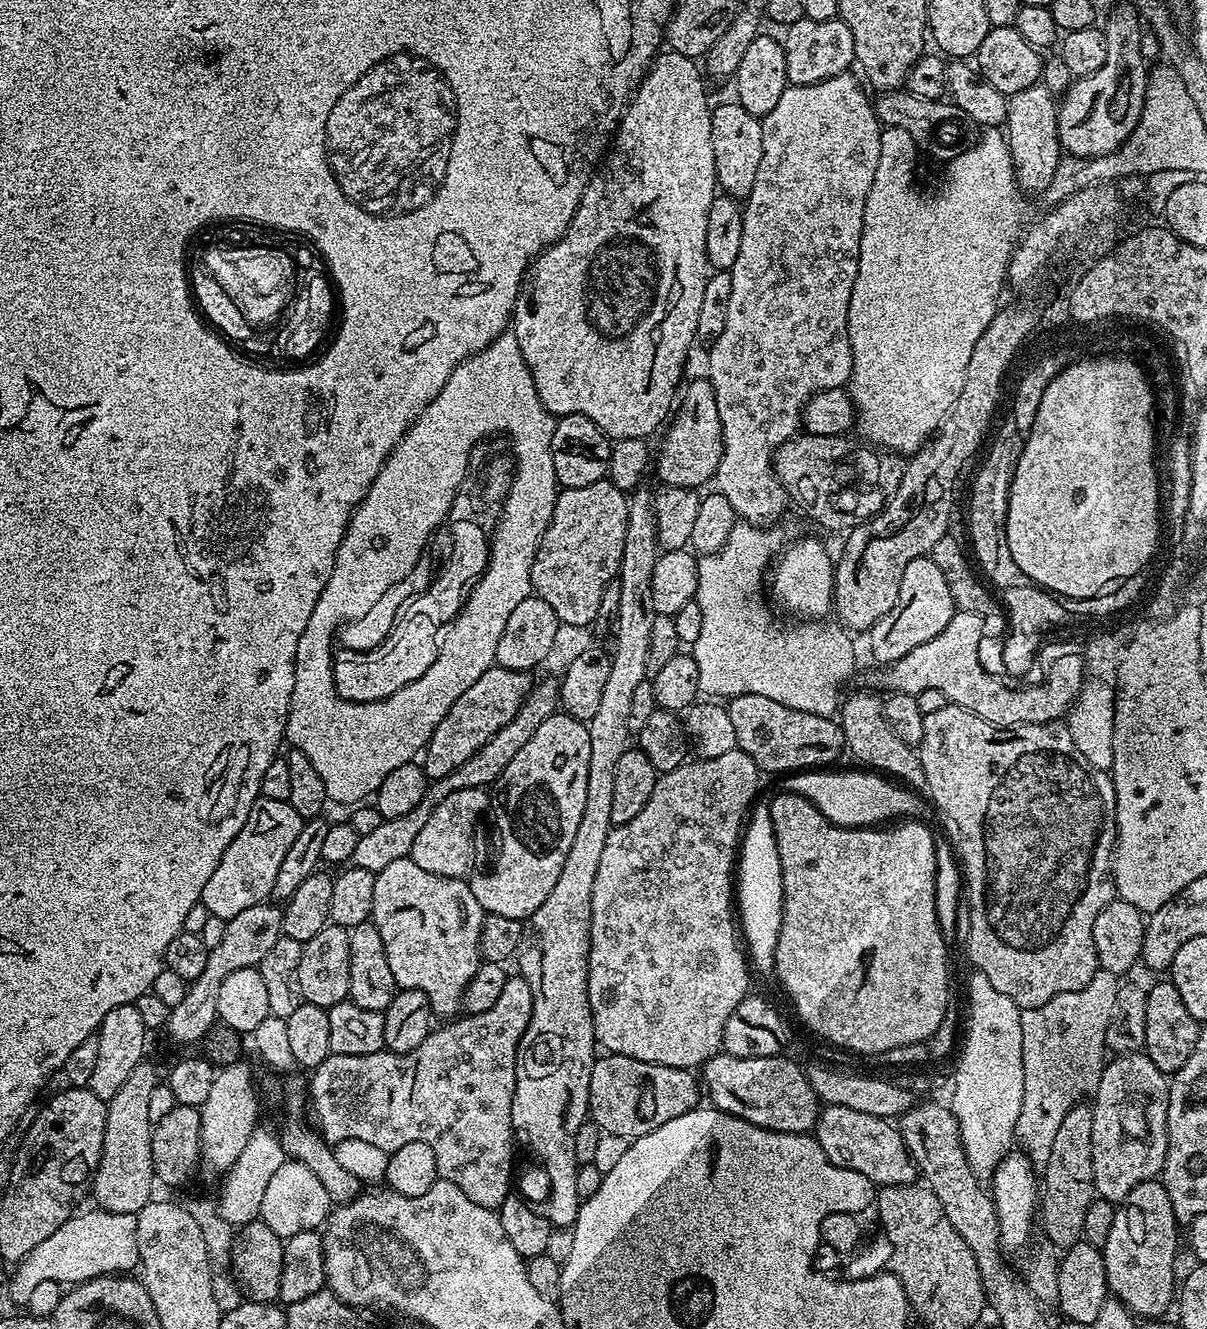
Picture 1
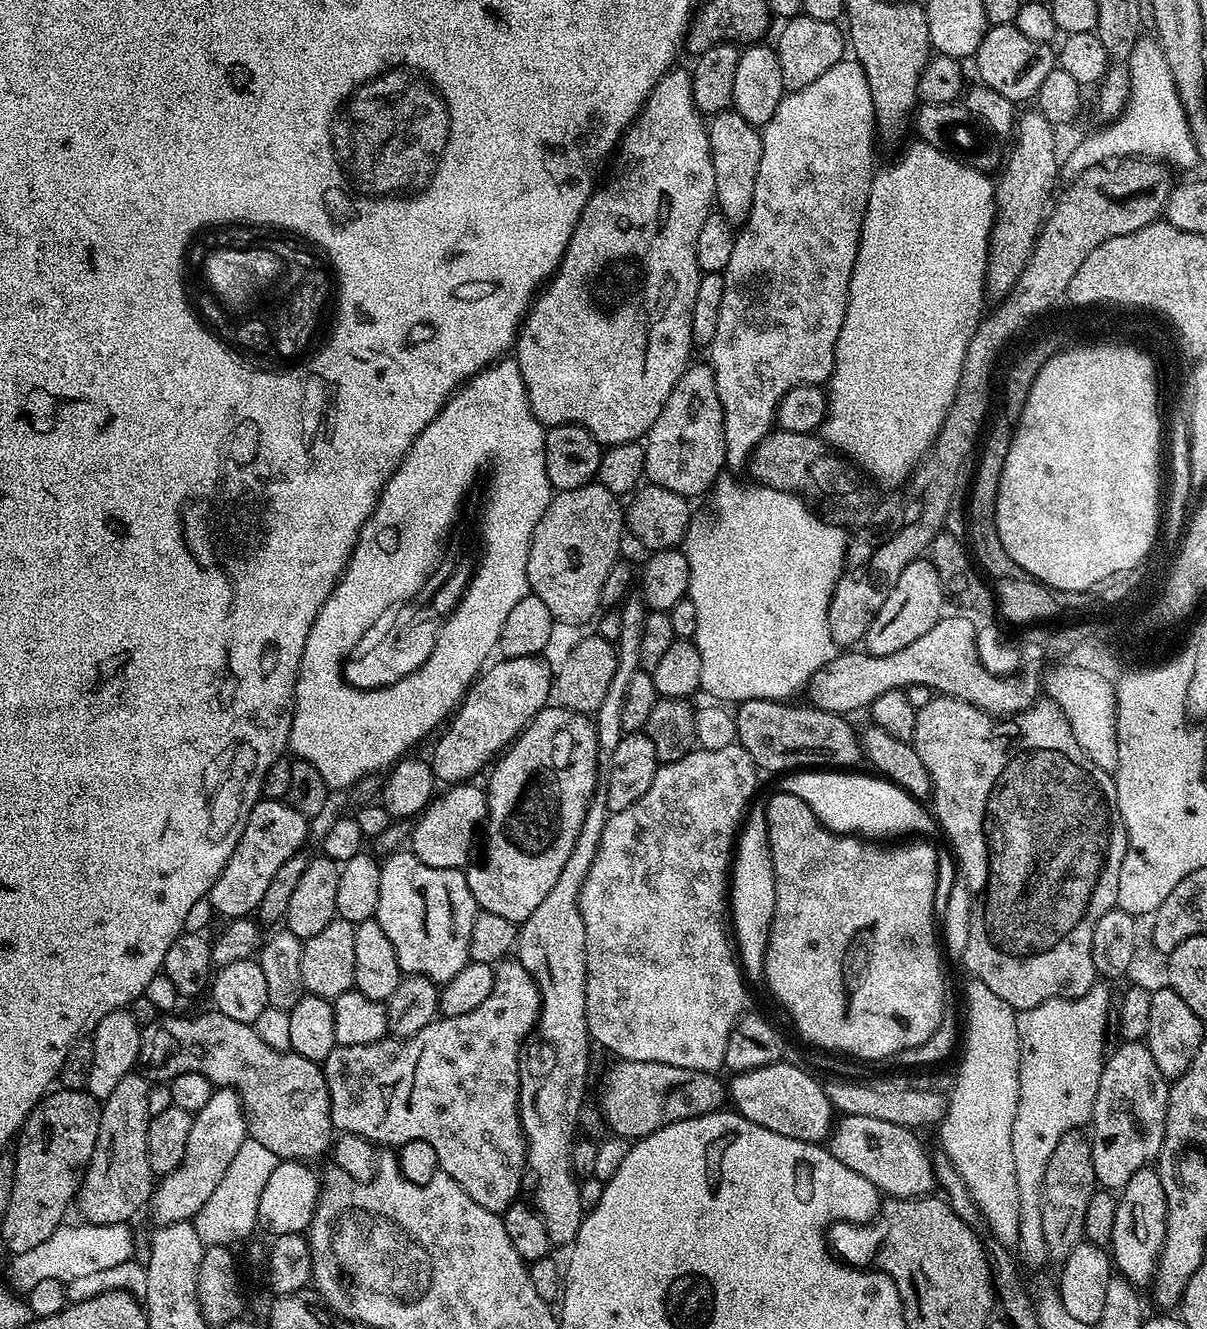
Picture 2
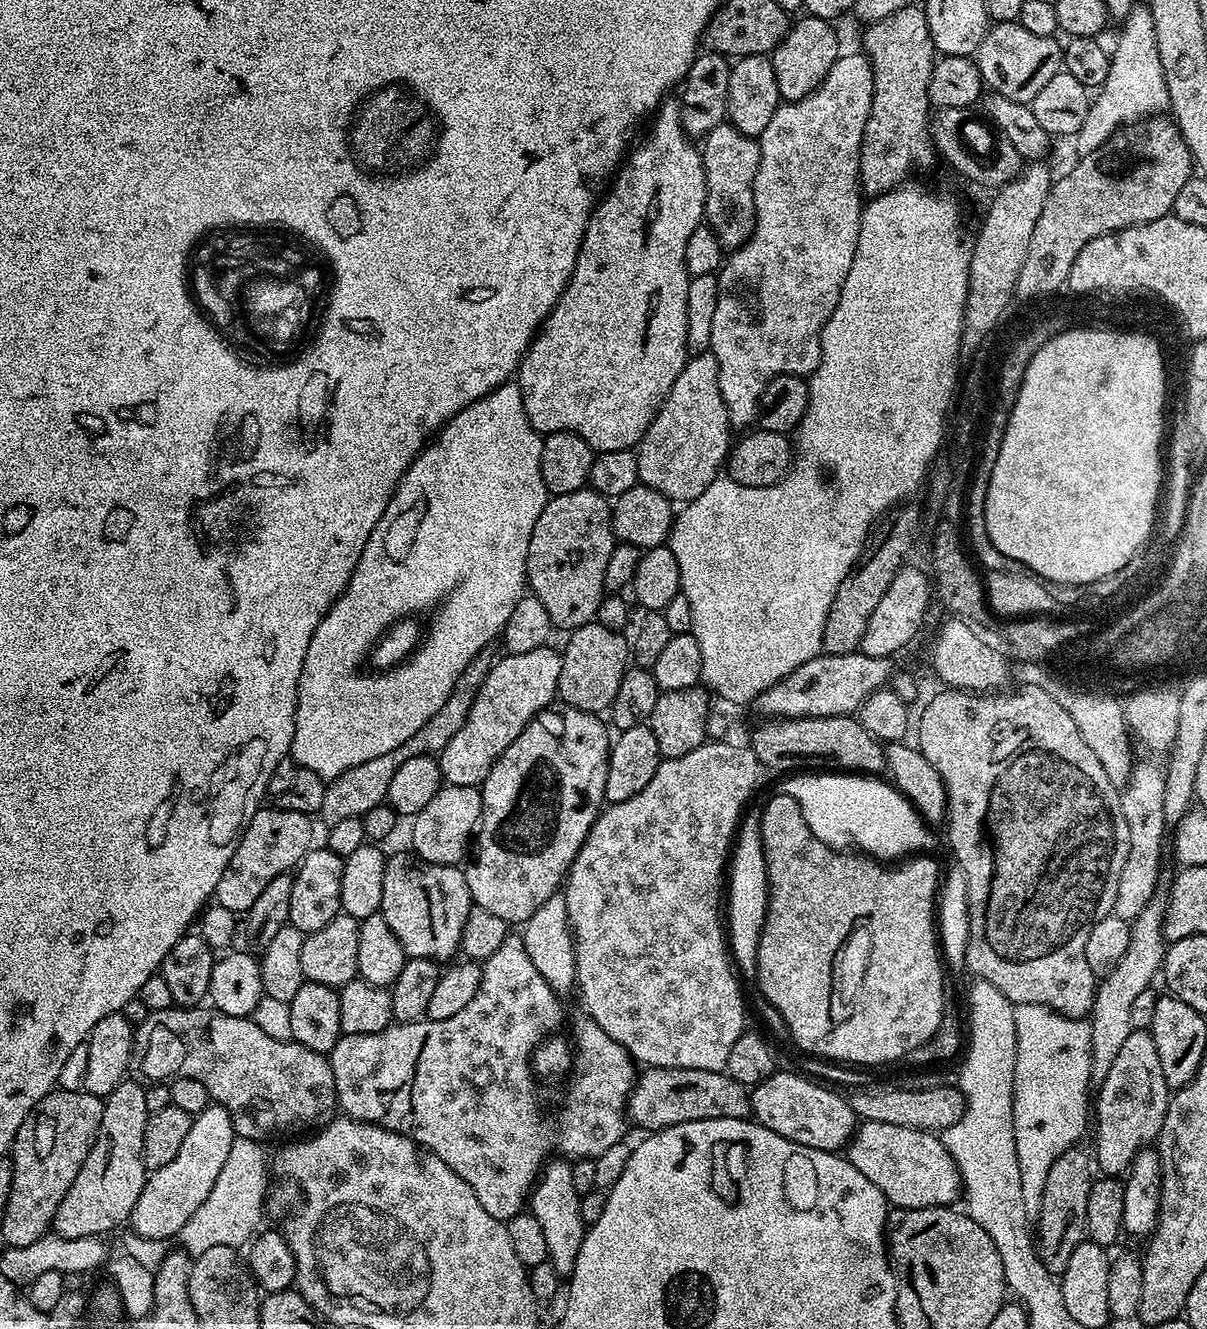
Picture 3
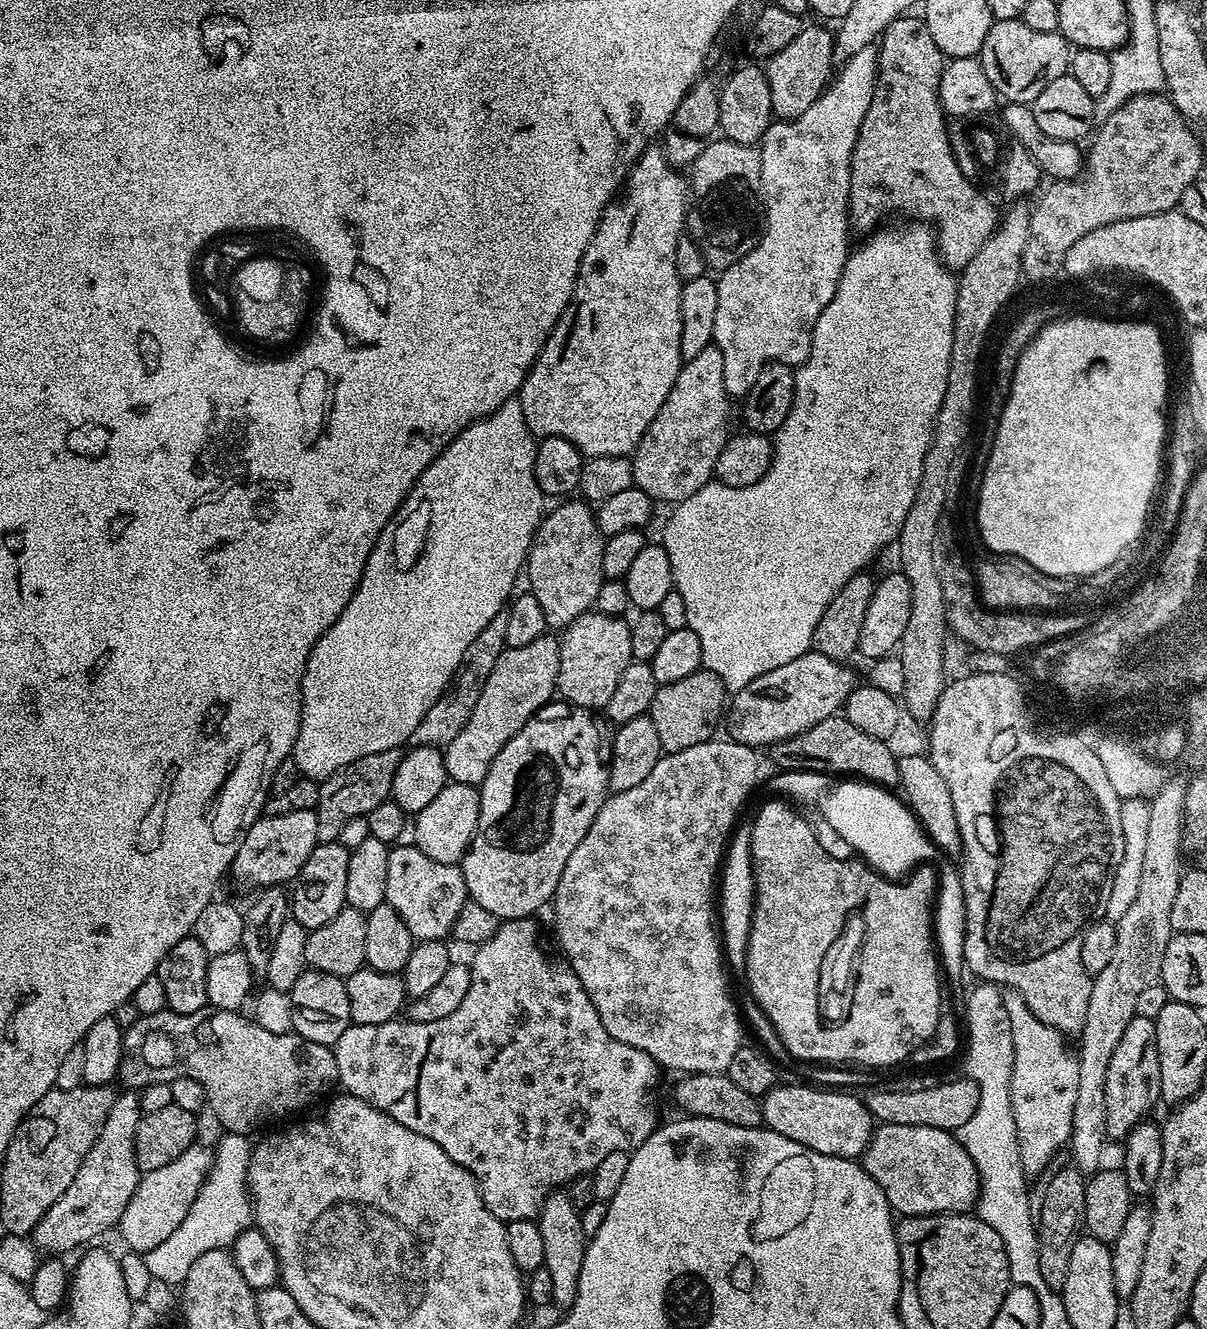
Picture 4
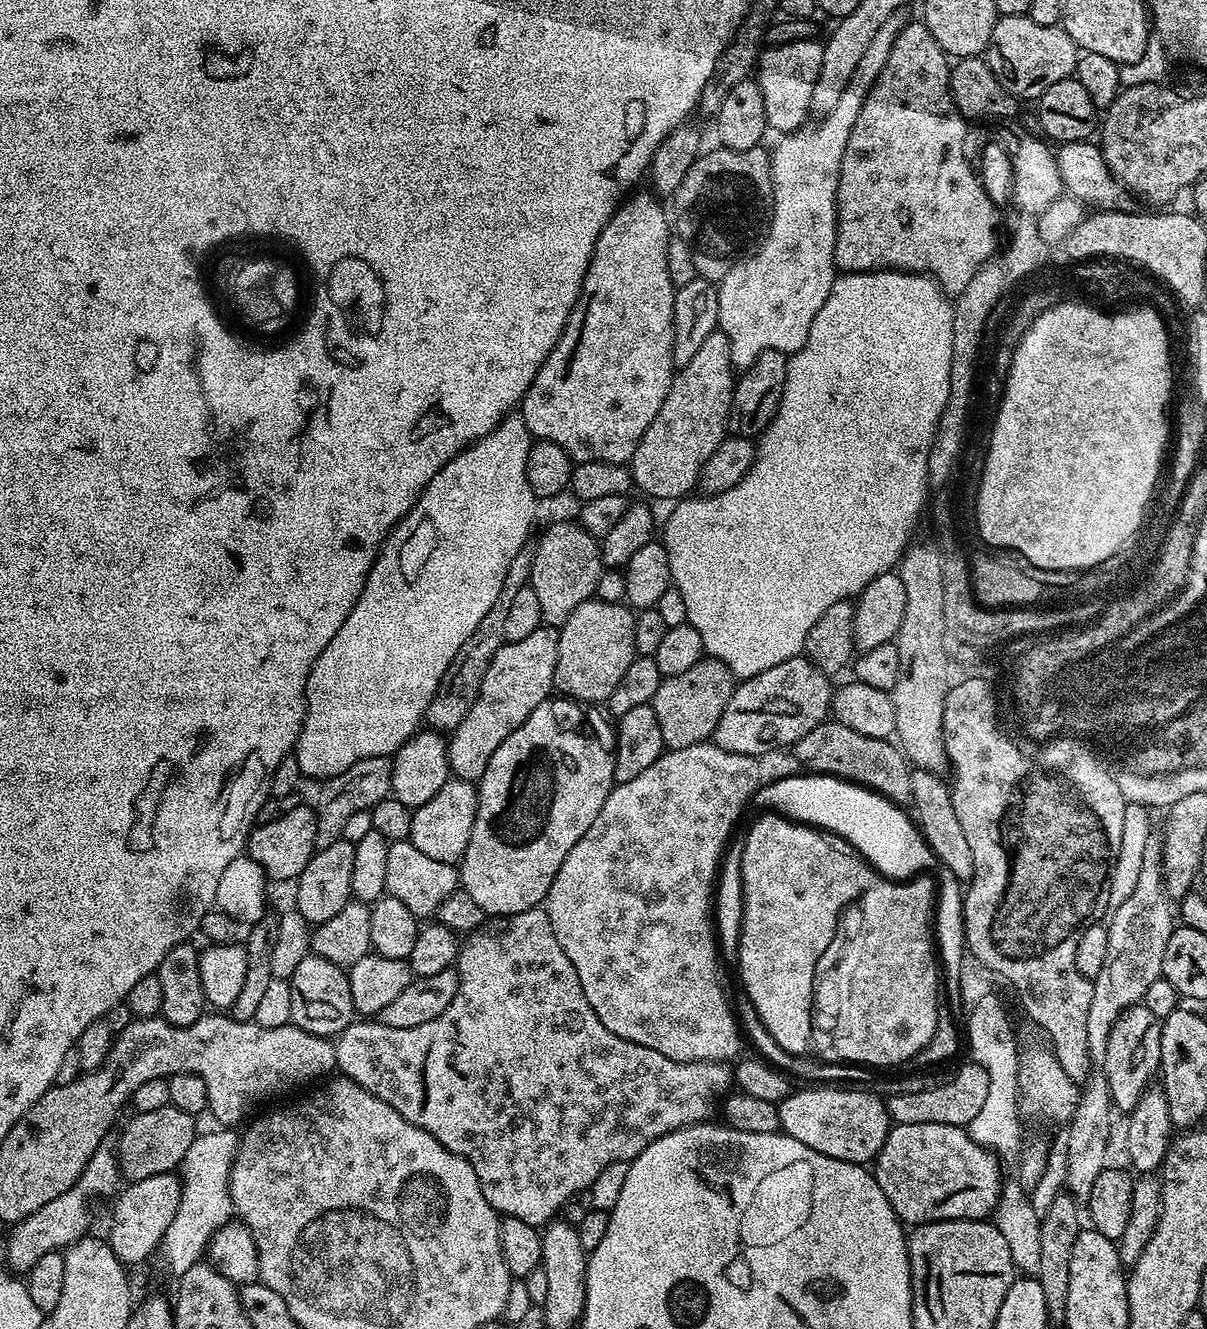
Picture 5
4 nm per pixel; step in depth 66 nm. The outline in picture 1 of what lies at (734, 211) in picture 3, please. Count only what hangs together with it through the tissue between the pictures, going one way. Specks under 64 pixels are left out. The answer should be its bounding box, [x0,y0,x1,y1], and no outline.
[710,105,762,201]

